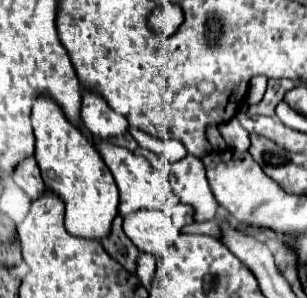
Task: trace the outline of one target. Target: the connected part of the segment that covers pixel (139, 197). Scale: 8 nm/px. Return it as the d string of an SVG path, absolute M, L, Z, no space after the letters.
M93 139L93 141L99 149L105 165L111 169L115 183L119 187L119 213L121 213L121 217L125 217L137 209L151 209L151 201L163 201L161 197L171 191L169 181L145 157L139 157L123 147L115 147L103 139Z

